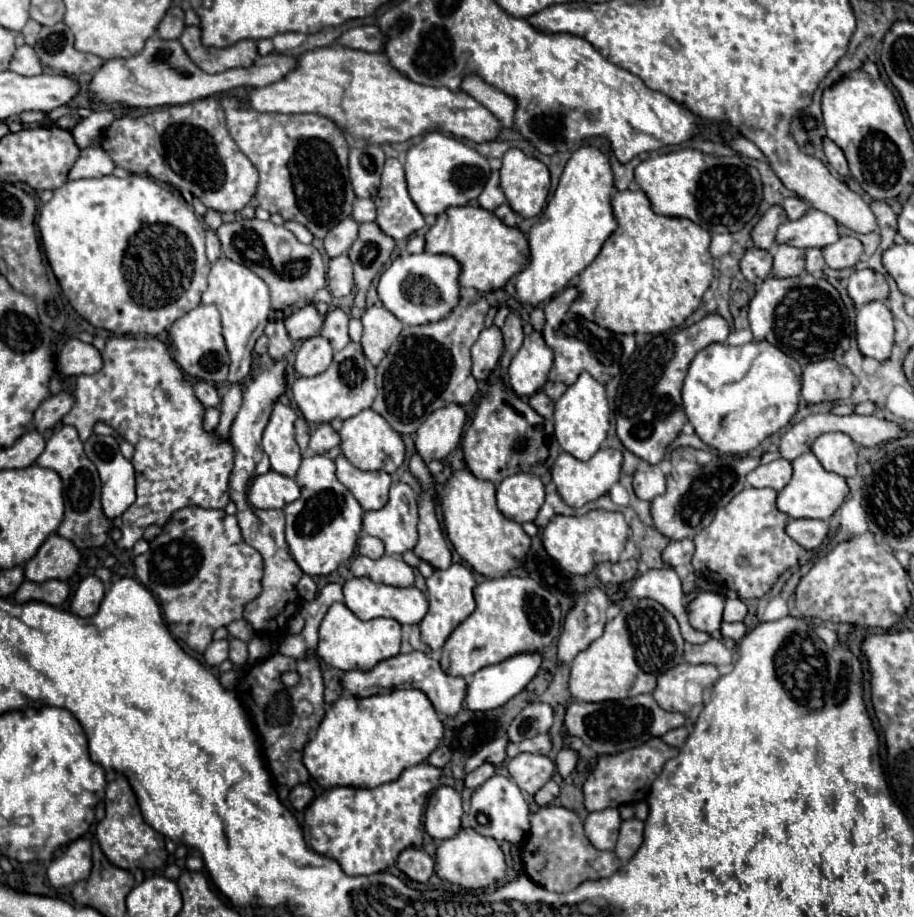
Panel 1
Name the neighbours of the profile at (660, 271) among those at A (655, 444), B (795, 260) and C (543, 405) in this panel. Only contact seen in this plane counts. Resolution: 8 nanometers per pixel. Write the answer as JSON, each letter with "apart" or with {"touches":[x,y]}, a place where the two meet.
{"A":{"touches":[667,330]},"B":"apart","C":"apart"}

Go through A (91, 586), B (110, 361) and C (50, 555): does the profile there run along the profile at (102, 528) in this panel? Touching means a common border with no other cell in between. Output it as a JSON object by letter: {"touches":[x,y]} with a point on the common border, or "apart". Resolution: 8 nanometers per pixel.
{"A":"apart","B":{"touches":[76,431]},"C":{"touches":[70,542]}}

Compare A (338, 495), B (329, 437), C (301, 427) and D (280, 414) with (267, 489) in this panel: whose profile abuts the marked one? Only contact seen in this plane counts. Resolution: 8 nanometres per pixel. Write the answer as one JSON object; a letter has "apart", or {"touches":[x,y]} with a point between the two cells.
{"A":{"touches":[299,493]},"B":"apart","C":"apart","D":{"touches":[282,474]}}

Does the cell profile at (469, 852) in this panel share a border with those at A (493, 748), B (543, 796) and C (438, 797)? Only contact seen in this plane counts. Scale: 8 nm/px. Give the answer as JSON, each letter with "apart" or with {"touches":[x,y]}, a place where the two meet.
{"A":"apart","B":"apart","C":{"touches":[451,837]}}

